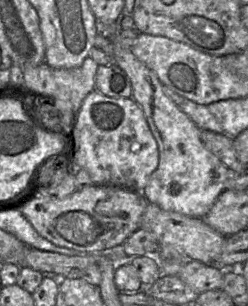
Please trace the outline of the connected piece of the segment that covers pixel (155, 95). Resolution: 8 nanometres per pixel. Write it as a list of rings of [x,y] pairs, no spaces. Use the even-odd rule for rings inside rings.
[[[114,42],[113,62],[128,76],[132,98],[141,107],[149,128],[157,142],[159,163],[142,191],[148,203],[166,211],[203,218],[231,178],[229,169],[201,140],[201,130],[162,90],[157,75],[131,51]]]

